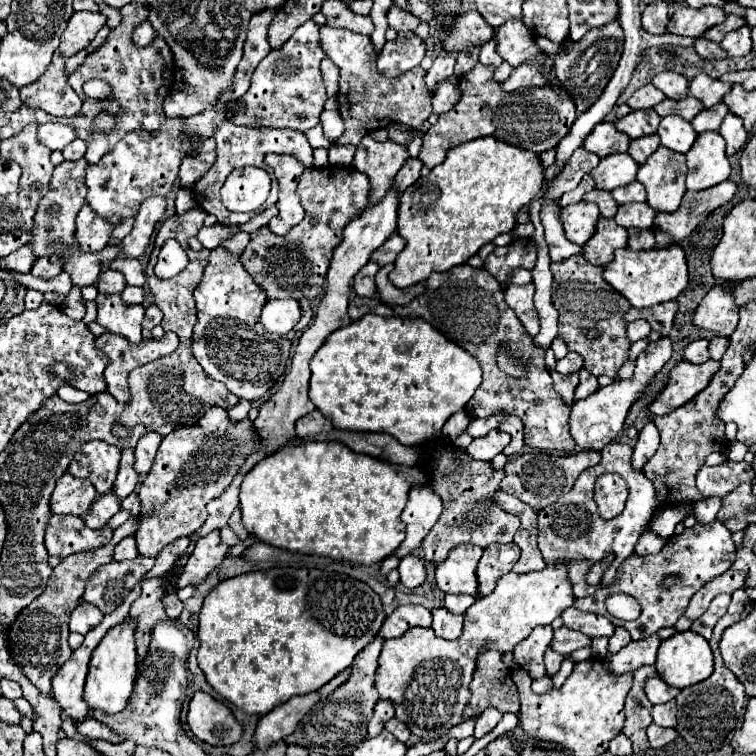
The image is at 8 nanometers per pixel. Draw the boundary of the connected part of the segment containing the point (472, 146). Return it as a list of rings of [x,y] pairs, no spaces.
[[[493,136],[475,138],[471,142],[449,148],[445,162],[435,166],[429,176],[411,184],[399,198],[397,234],[405,240],[405,248],[395,260],[389,282],[397,288],[409,288],[427,280],[431,272],[447,272],[449,268],[467,262],[483,244],[493,242],[495,236],[515,228],[515,214],[535,196],[539,196],[543,180],[543,168],[537,154],[509,146]]]

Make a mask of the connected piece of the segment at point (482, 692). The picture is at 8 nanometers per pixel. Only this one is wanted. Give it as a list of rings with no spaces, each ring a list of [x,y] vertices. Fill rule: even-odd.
[[[495,650],[479,653],[477,670],[471,682],[471,700],[465,708],[463,718],[481,714],[485,708],[493,706],[501,712],[519,712],[517,686],[509,676],[509,668],[503,666],[501,654]]]

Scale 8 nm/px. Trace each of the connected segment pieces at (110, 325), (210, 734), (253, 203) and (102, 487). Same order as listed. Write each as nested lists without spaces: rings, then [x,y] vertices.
[[[97,296],[97,322],[113,334],[127,338],[131,346],[141,342],[141,322],[145,308],[143,306],[125,306],[121,296]]]
[[[197,690],[189,702],[187,722],[199,740],[215,746],[233,744],[243,734],[243,728],[237,724],[231,710],[201,690]]]
[[[246,166],[231,172],[221,188],[221,202],[231,212],[253,212],[269,196],[271,178],[269,174],[255,166]]]
[[[89,440],[73,456],[69,472],[77,478],[91,480],[99,494],[113,490],[113,480],[117,478],[121,450],[117,446],[105,444],[103,440]]]

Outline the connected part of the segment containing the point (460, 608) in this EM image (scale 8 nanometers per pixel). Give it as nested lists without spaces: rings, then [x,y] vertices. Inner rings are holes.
[[[445,594],[445,608],[453,614],[465,614],[467,608],[475,602],[473,596],[465,594]]]

